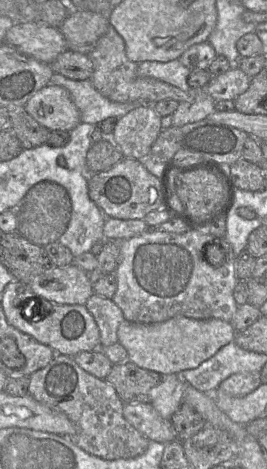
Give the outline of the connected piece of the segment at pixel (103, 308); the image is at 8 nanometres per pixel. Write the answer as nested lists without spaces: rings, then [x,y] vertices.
[[[93,294],[85,303],[100,333],[100,348],[118,342],[117,331],[124,320],[121,309],[112,299]]]

